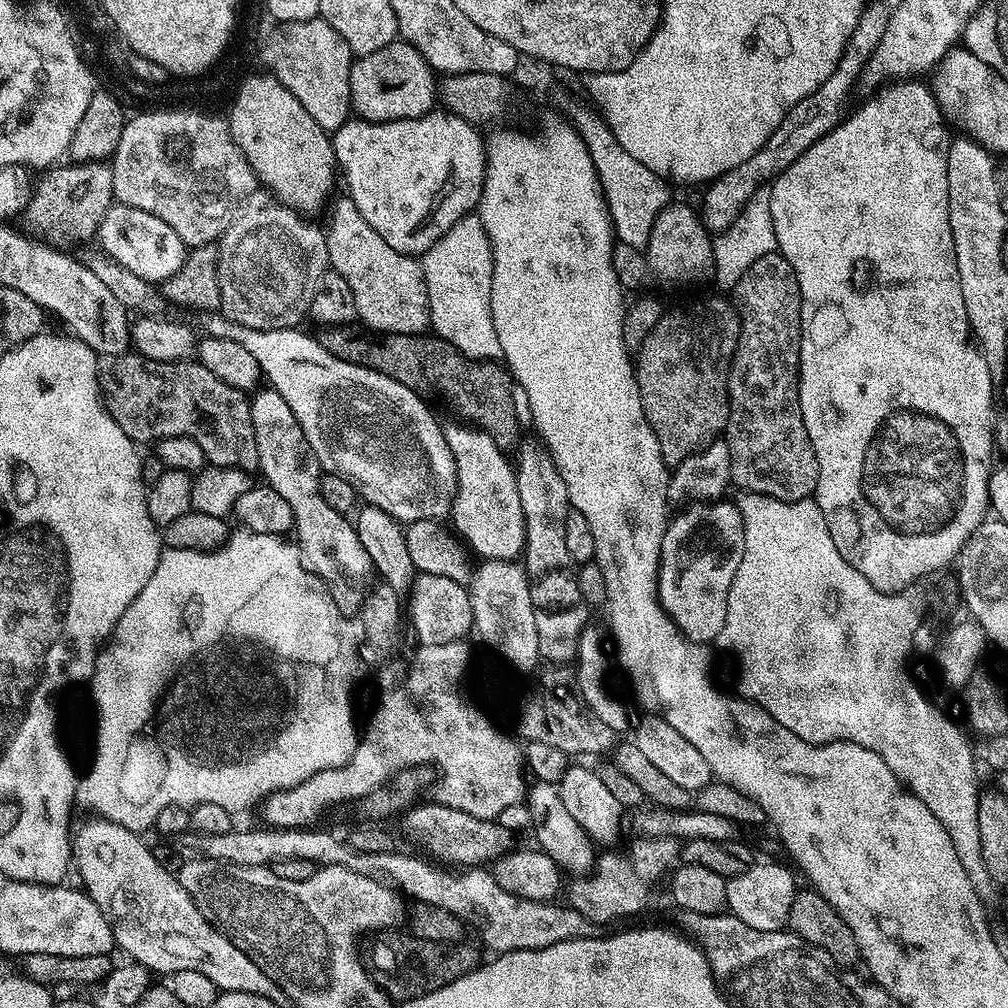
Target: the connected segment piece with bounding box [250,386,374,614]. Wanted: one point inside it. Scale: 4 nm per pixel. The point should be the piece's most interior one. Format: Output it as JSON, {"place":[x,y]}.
{"place":[329,546]}

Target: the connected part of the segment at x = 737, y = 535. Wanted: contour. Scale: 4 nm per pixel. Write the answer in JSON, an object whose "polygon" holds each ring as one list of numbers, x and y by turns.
{"polygon":[[716,498,711,502,696,502,693,508,680,512,668,521,668,528,660,547,660,574,658,577,658,595,665,612,672,617,677,628,690,640,707,645,721,635,726,622,728,592,732,588,732,579,740,565,743,553,743,520,735,503,727,499]]}

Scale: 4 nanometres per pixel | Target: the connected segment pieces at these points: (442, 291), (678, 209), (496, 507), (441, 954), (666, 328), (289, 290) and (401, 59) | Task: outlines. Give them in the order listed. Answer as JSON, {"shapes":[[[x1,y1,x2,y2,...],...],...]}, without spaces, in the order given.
{"shapes":[[[479,215,458,218,434,246,422,253,430,328,470,360,491,361,501,355,490,306,492,247]],[[669,202,657,214,646,245,648,264,637,249,617,243,612,250,616,278,625,289,632,288,647,270,660,284,692,284,703,276,713,275,713,237,700,223,697,209]],[[454,426,445,429,444,437,451,453,454,454,456,466,456,497,453,500,450,520,453,520,453,529,461,536,467,547,483,559,507,560,515,559,523,553,527,541,527,526,525,512,518,495,518,486,515,469,509,465,503,449,494,442,491,435,480,428,466,428]],[[384,930,373,940,376,941,372,944,372,953,369,956,367,953,367,963,370,968,372,963,371,971,374,973,375,983,396,1002,413,1000,434,990,442,990,442,986,450,986,450,982,470,974,482,963,481,949,475,943,472,945,458,940,430,942,426,938,412,935,407,930]],[[704,296,701,300,692,300,689,304,684,304,681,308,672,308,663,313,659,322,652,330,647,332,644,339,638,345,638,351,634,356,634,375,636,377,636,385,638,386,638,394,642,402,642,410,648,425,654,430,654,434,658,438,658,446,662,450,665,461,679,462,694,453,703,450,707,444,711,444,723,433,724,428,728,425,728,366,732,363,732,353,736,351,736,340,740,336,740,316,736,312,733,301,720,296]],[[257,190,254,192,251,192,250,195,247,196,243,200,243,202,240,203,240,207,238,211,233,215,229,225,227,228,224,229,224,235,220,237,218,241,218,247,216,248,216,281,218,282,218,294,220,295,220,303,218,305,219,311,226,317,227,320,232,320,234,323,236,323,238,326,246,326,250,330,282,330,283,328,294,328,297,327,301,322,300,319,305,319,305,317,308,316,308,307,310,306,310,302,314,298,314,294,316,293,316,288,320,285,320,279,322,278,322,274,326,271,326,269,329,267,328,263,328,247,326,246,326,238,324,237,325,229,323,227,320,228,316,224,311,224,311,219,305,218,301,213,295,212,293,208,287,208,285,204,281,204,279,200,276,199,275,196,272,195,271,192,267,190]],[[399,38,391,40,386,46,382,46,382,50,374,50,374,54,356,56,353,59,350,99,352,112,359,119,375,124,427,116,438,100,434,91,434,70,411,44]]]}

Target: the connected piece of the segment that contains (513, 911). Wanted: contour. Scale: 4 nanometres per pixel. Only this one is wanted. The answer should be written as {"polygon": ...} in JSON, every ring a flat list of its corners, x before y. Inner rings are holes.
{"polygon":[[266,826,260,830,239,830,233,828,226,834,202,834,187,830,171,839,174,850,178,851,181,861,186,860,220,860,228,864,265,867,271,865,276,860,294,857,304,858,312,861,317,866,329,864,330,866,346,866,360,874,377,877,395,886,405,897,421,904,433,904,442,906,443,909,450,910,459,920,464,921,469,929,472,928,480,935,479,943,492,951,492,954,503,954,505,952,517,952,518,950,542,950,546,946,554,946,558,942,567,940,577,940,583,936,593,935,594,924,587,920,578,910,574,910,568,903,553,902,552,900,523,900,510,890,502,890,494,878,494,874,484,866,468,866,463,870,453,870,451,867,439,868,436,864,431,864,428,860,423,860,420,856,411,856,408,852,395,850,390,853,364,853,359,852,354,846,348,843,347,839,339,838,332,832,327,832,321,826,307,828,273,829]]}

